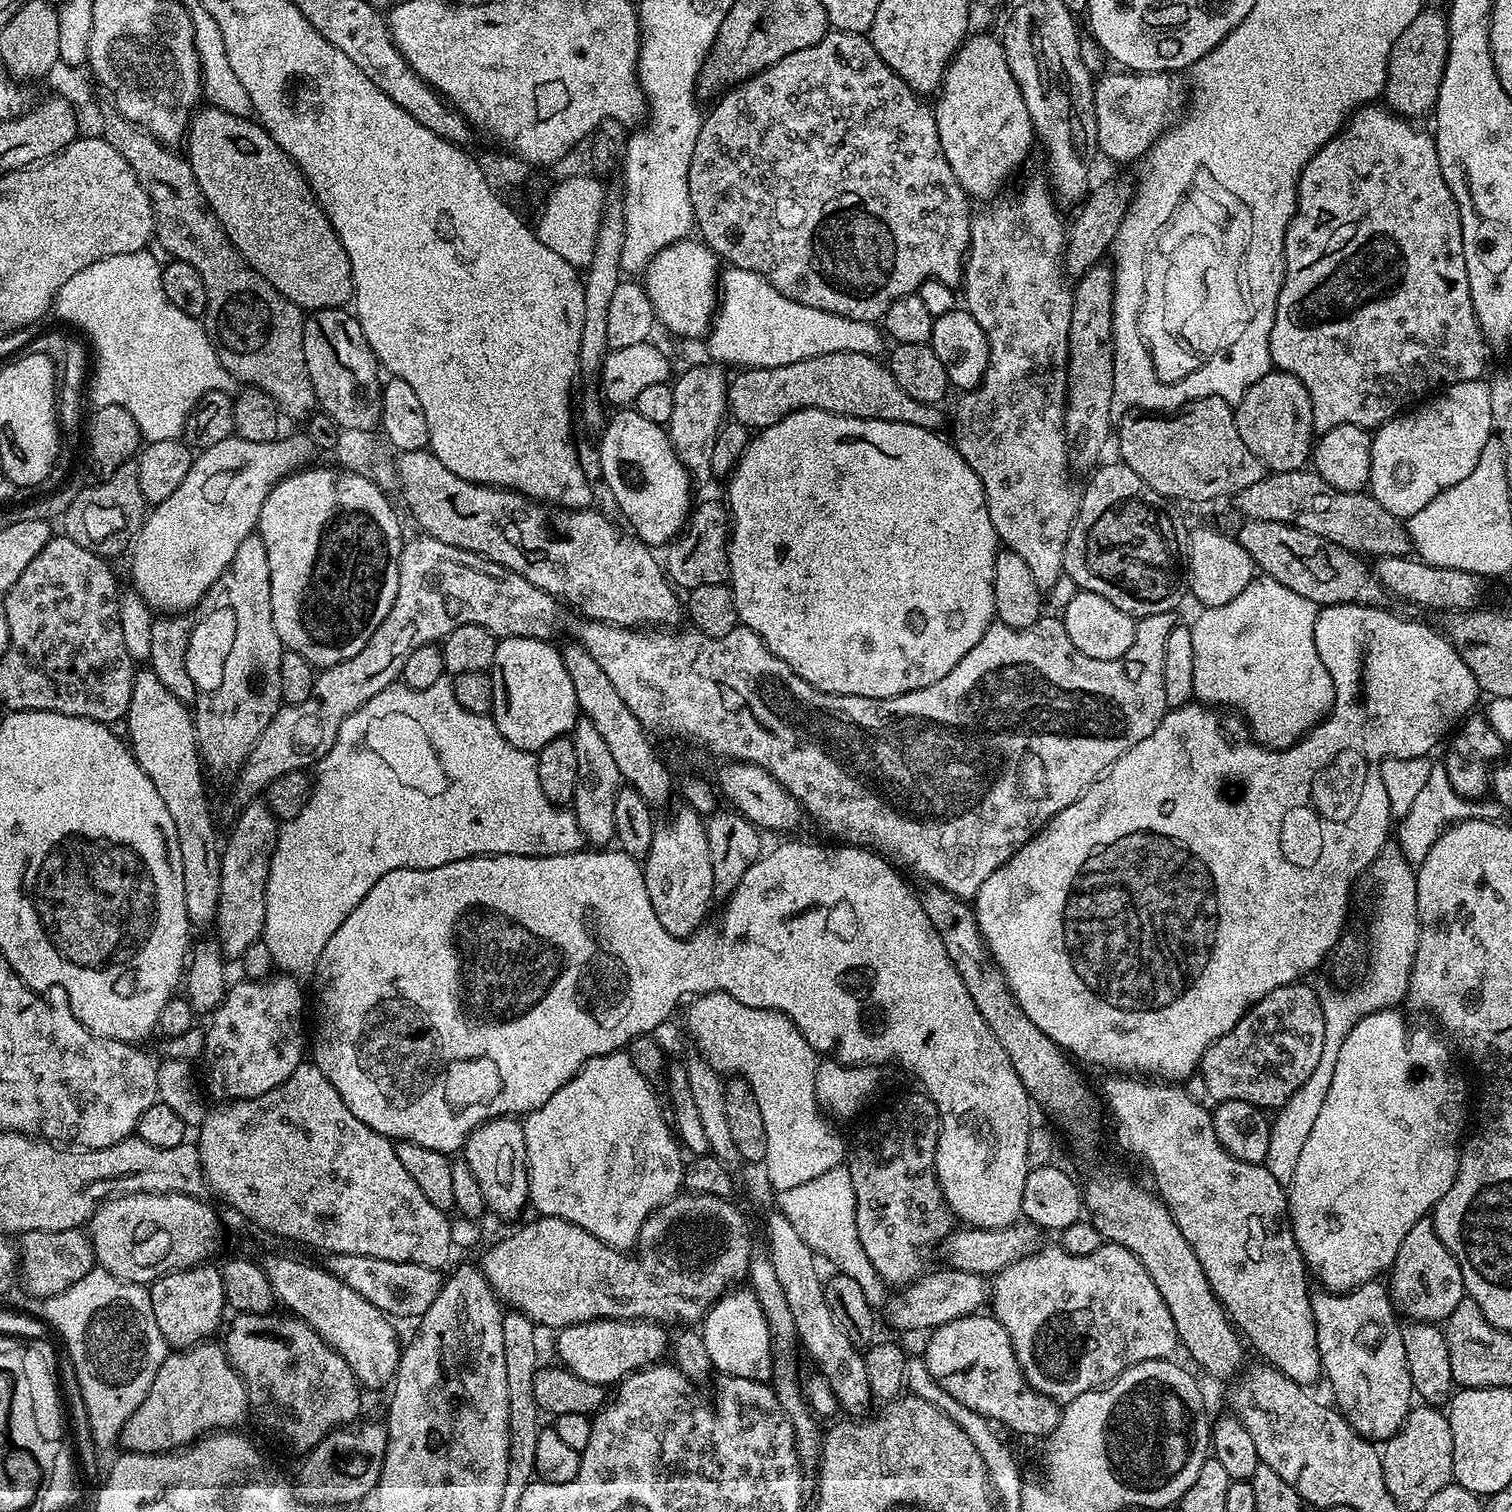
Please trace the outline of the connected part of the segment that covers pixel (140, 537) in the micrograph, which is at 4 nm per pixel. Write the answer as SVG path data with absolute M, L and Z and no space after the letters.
M235 434L227 436L222 442L218 442L218 446L210 446L203 449L193 459L190 466L190 474L186 474L186 478L182 478L182 486L178 486L178 490L174 490L174 494L170 494L170 498L166 498L166 502L155 505L147 513L146 519L140 531L136 533L136 539L130 548L130 557L132 556L132 584L131 587L139 592L149 608L160 614L184 614L189 610L195 609L199 605L200 599L204 597L210 590L210 586L214 586L214 582L218 582L218 578L226 570L226 566L230 566L230 558L234 558L234 553L238 551L238 545L241 544L242 538L253 535L257 531L260 523L260 511L266 502L266 498L270 494L270 490L280 480L286 479L294 472L299 472L301 468L309 463L308 460L314 455L314 447L307 435L288 436L277 438L270 442L246 442L241 436Z

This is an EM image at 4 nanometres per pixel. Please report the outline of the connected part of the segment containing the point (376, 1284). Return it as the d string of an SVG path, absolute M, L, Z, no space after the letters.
M333 1252L323 1257L322 1267L338 1278L354 1294L362 1294L370 1306L378 1306L384 1315L397 1321L419 1318L430 1310L430 1302L438 1298L440 1287L445 1282L441 1269L414 1262L386 1262L382 1258L370 1258L362 1254L338 1254Z

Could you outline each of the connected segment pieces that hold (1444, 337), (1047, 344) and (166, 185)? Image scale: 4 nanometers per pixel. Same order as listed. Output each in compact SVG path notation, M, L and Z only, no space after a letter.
M1380 102L1357 108L1348 117L1346 126L1329 138L1310 162L1306 162L1296 187L1296 213L1288 223L1284 239L1284 281L1278 294L1274 326L1270 330L1270 358L1279 371L1294 374L1294 378L1306 386L1314 406L1317 433L1347 424L1375 430L1409 406L1423 401L1429 394L1439 393L1449 384L1479 380L1485 375L1490 348L1474 314L1474 302L1470 302L1470 278L1466 278L1466 254L1462 250L1462 222L1458 206L1454 202L1454 194L1450 194L1450 186L1446 186L1446 178L1442 178L1433 133L1423 132L1412 124L1415 123L1411 119L1396 115Z
M1032 180L1017 196L1008 196L1005 200L997 199L989 203L979 213L972 217L972 233L968 243L968 256L964 259L964 279L962 281L962 304L982 326L988 343L988 365L986 374L977 388L965 391L956 408L956 421L952 424L951 443L955 444L958 454L978 474L986 494L986 506L990 510L990 522L994 522L997 541L1007 551L1016 552L1018 558L1023 558L1026 566L1038 582L1041 590L1049 590L1064 574L1064 547L1070 538L1072 521L1076 519L1080 509L1081 493L1072 485L1068 477L1068 448L1070 452L1070 437L1064 431L1064 406L1068 403L1068 339L1070 338L1070 314L1072 313L1073 285L1066 275L1064 266L1064 241L1066 239L1066 220L1060 217L1061 209L1054 199L1054 193L1047 183Z
M119 114L105 115L103 139L110 142L110 146L114 146L114 150L126 158L126 162L130 162L130 170L134 170L138 182L146 190L152 203L152 213L156 215L155 243L160 243L169 252L167 255L171 259L186 262L198 270L202 286L206 286L206 310L202 323L212 340L220 365L241 385L260 388L270 394L285 417L293 416L294 419L303 421L312 416L318 405L314 386L310 382L310 370L306 370L306 350L302 350L305 313L297 304L274 290L266 278L259 276L245 262L212 213L212 207L206 202L194 178L194 170L183 155L178 156L169 145L158 142L139 124L131 124Z

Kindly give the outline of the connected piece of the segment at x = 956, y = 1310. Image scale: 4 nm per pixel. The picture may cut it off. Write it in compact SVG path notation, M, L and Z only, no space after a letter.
M945 1266L941 1272L930 1272L901 1287L897 1296L896 1293L889 1295L886 1313L888 1312L888 1320L894 1327L901 1328L904 1332L916 1332L919 1328L931 1330L946 1322L952 1322L954 1318L981 1311L989 1303L990 1284L985 1277L951 1266Z

